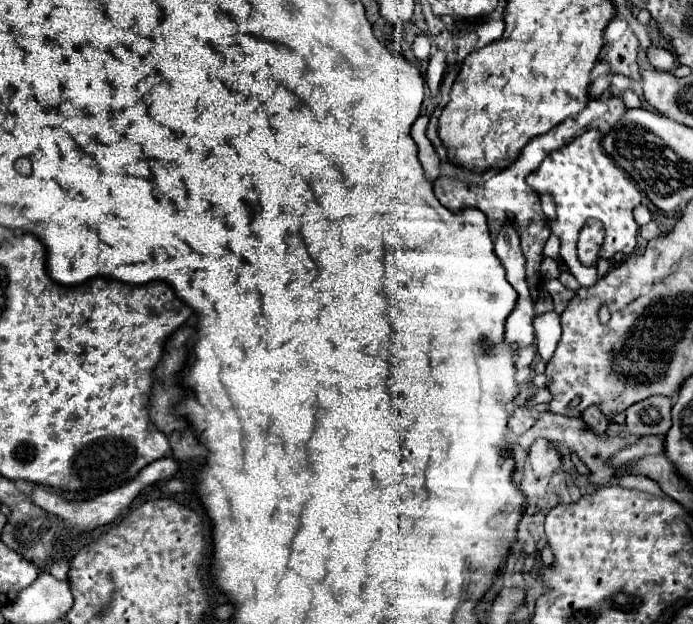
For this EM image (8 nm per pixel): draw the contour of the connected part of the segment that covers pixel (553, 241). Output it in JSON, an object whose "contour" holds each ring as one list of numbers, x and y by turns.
{"contour":[[551,234,550,238,547,240,543,254,544,256,551,257,556,261,561,260,560,257,560,240,557,236]]}

